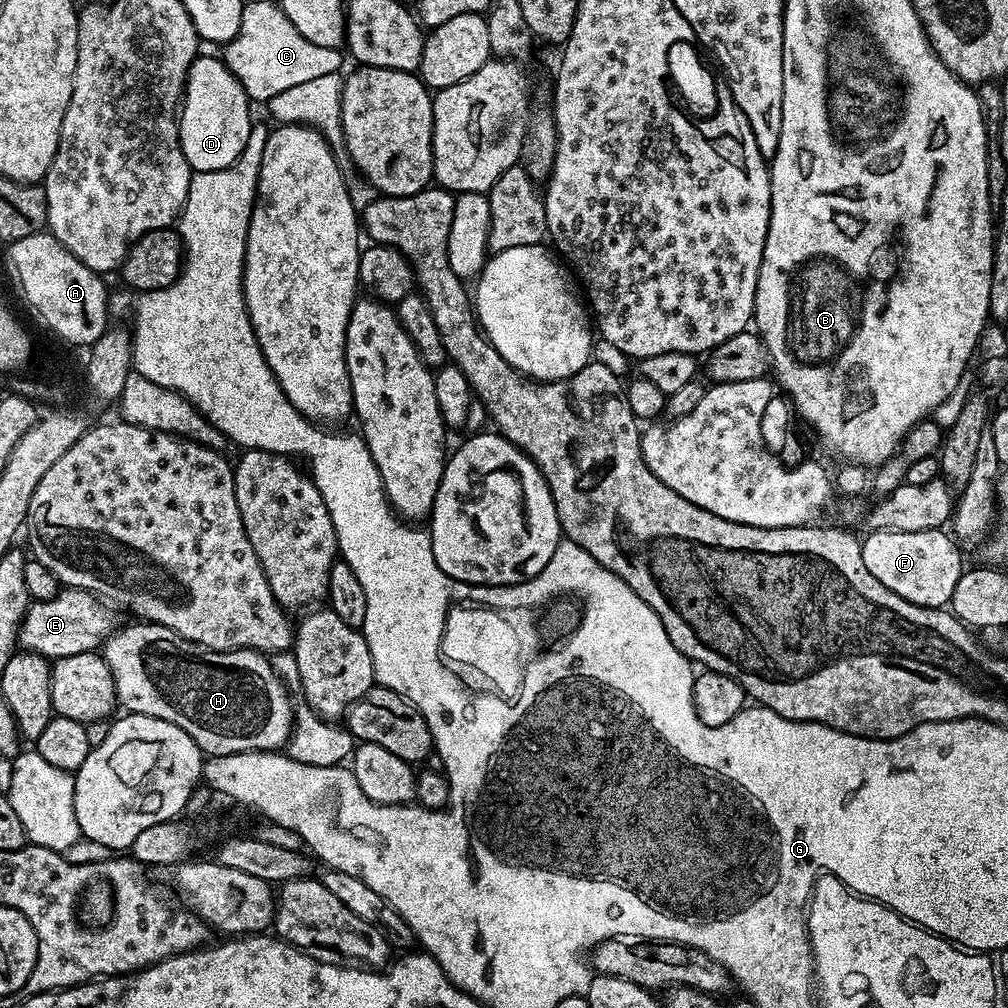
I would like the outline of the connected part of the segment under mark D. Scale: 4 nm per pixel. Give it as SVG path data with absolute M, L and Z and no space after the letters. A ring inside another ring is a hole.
M197 55L196 61L188 67L188 77L184 80L184 94L178 109L182 154L193 172L226 170L226 166L230 166L242 154L254 123L252 112L248 109L250 107L248 95L244 93L244 87L240 85L236 75L229 70L219 55L204 55Z

